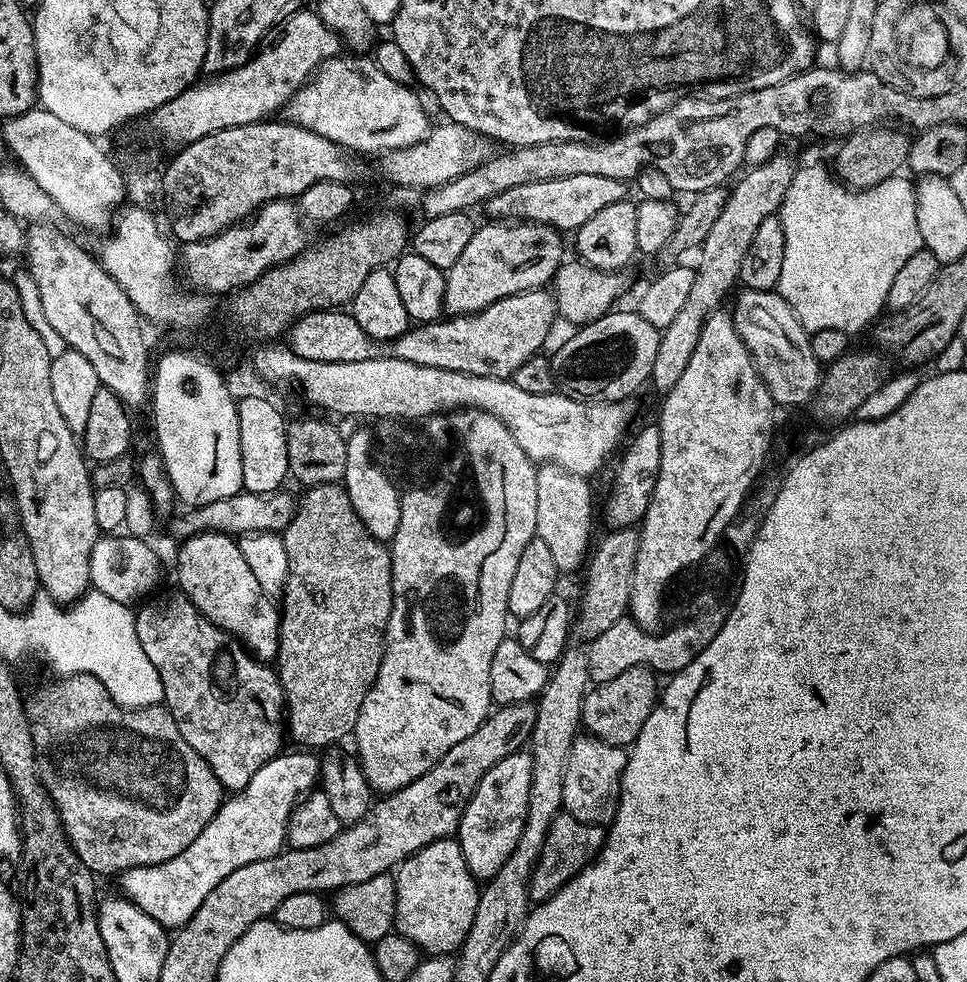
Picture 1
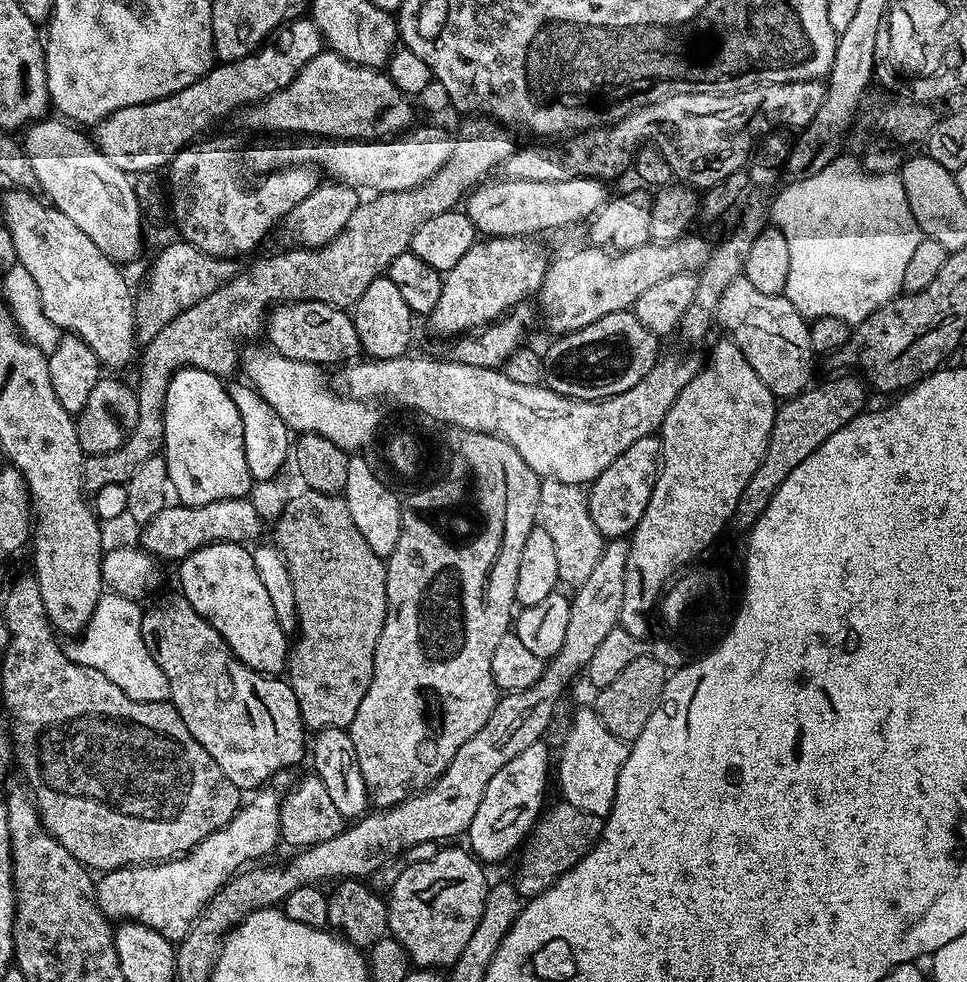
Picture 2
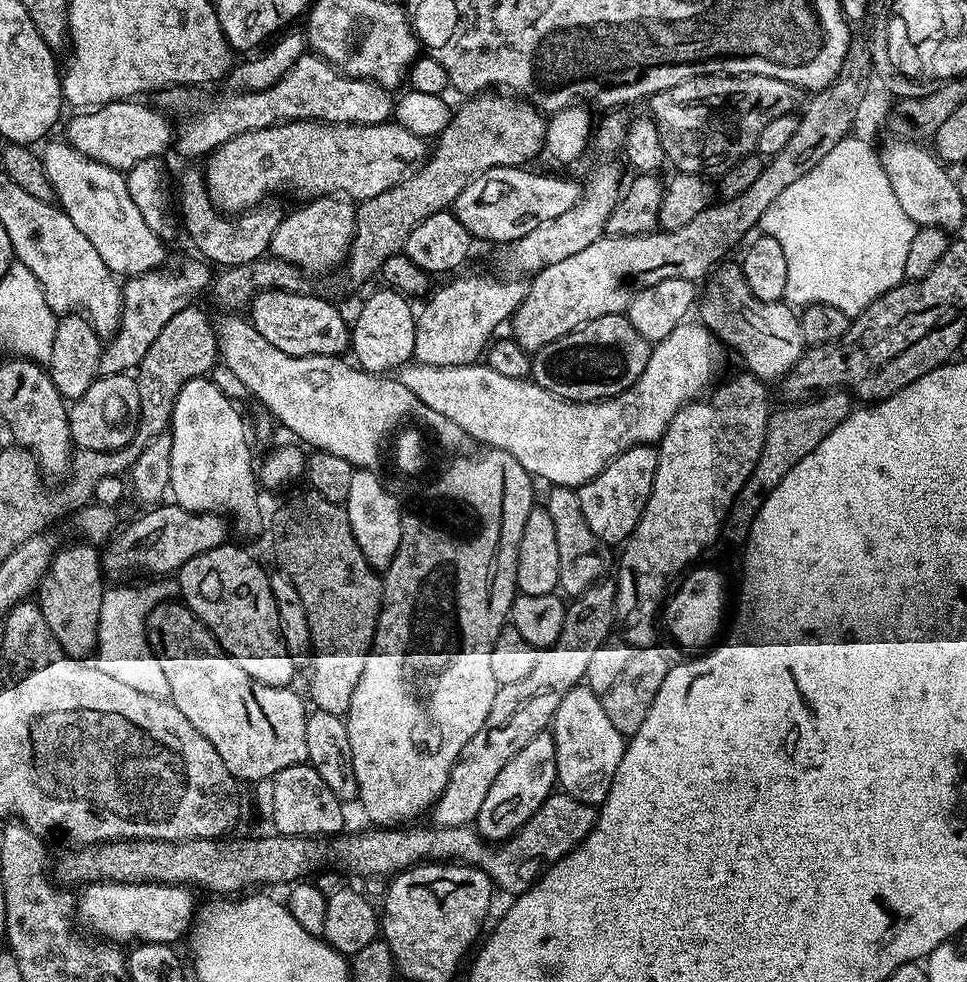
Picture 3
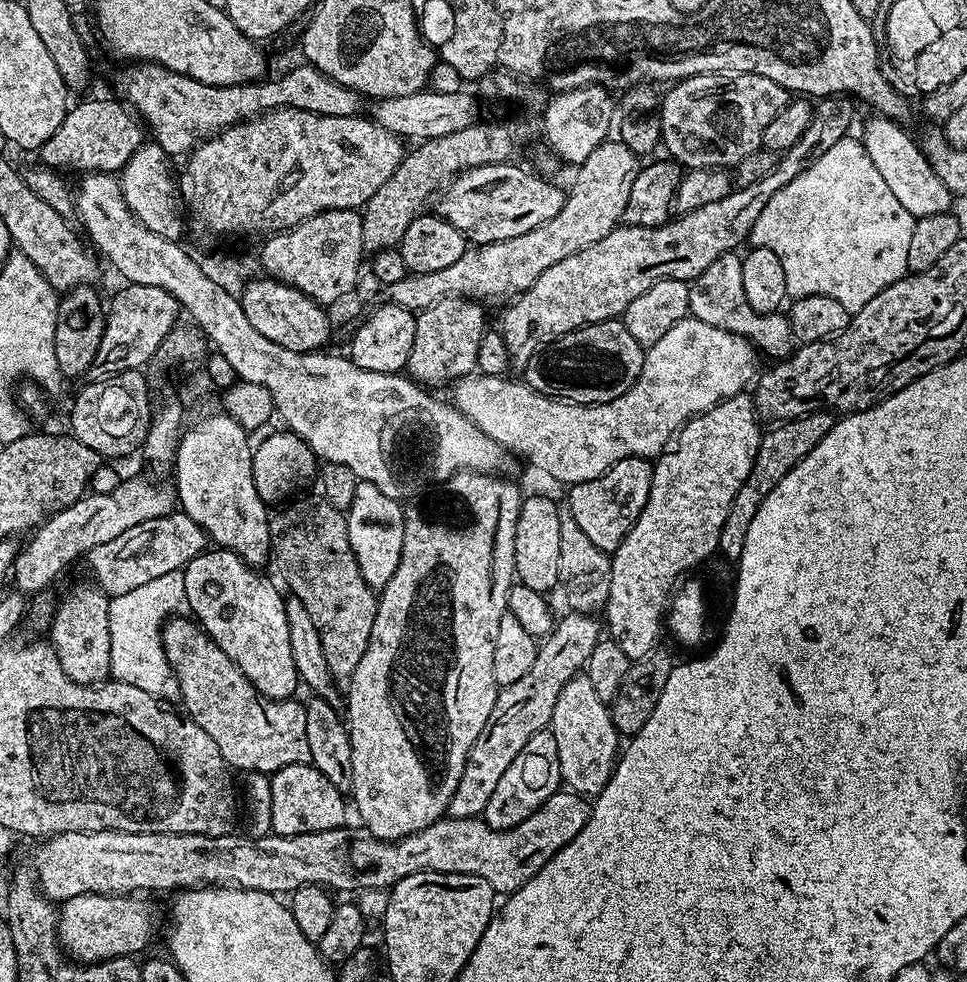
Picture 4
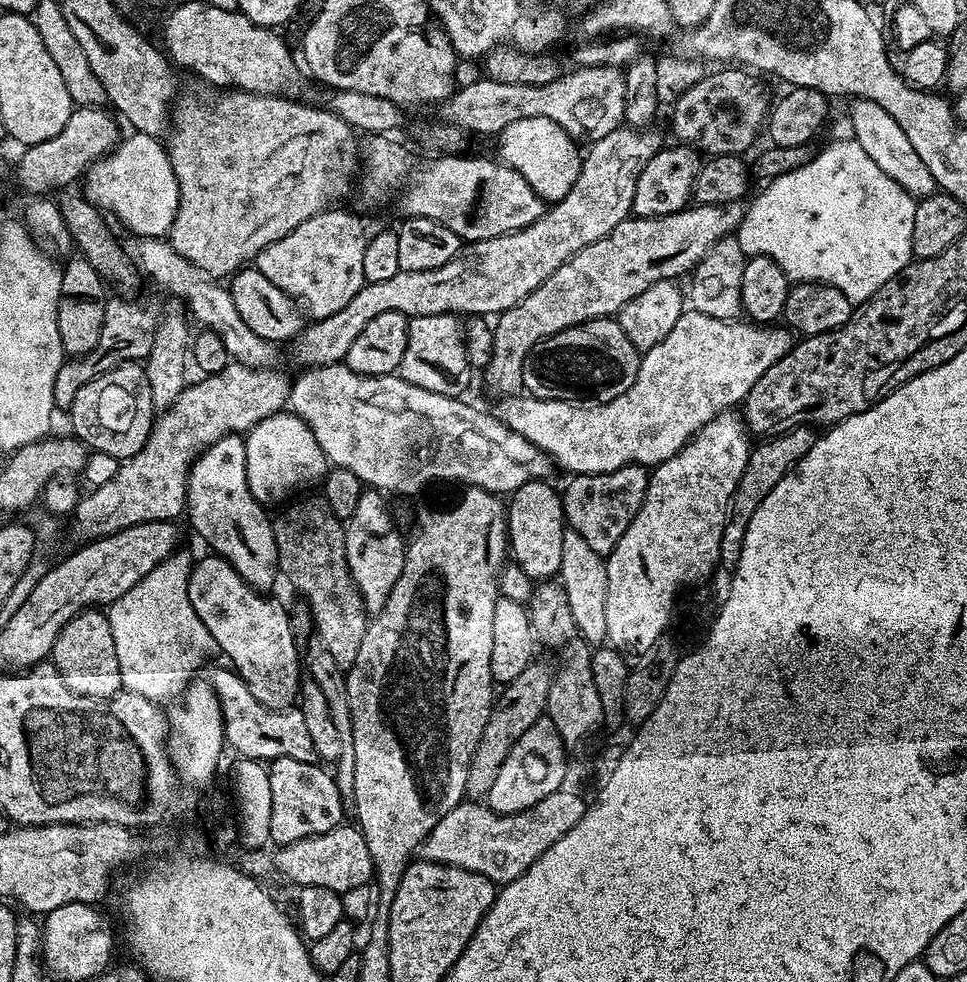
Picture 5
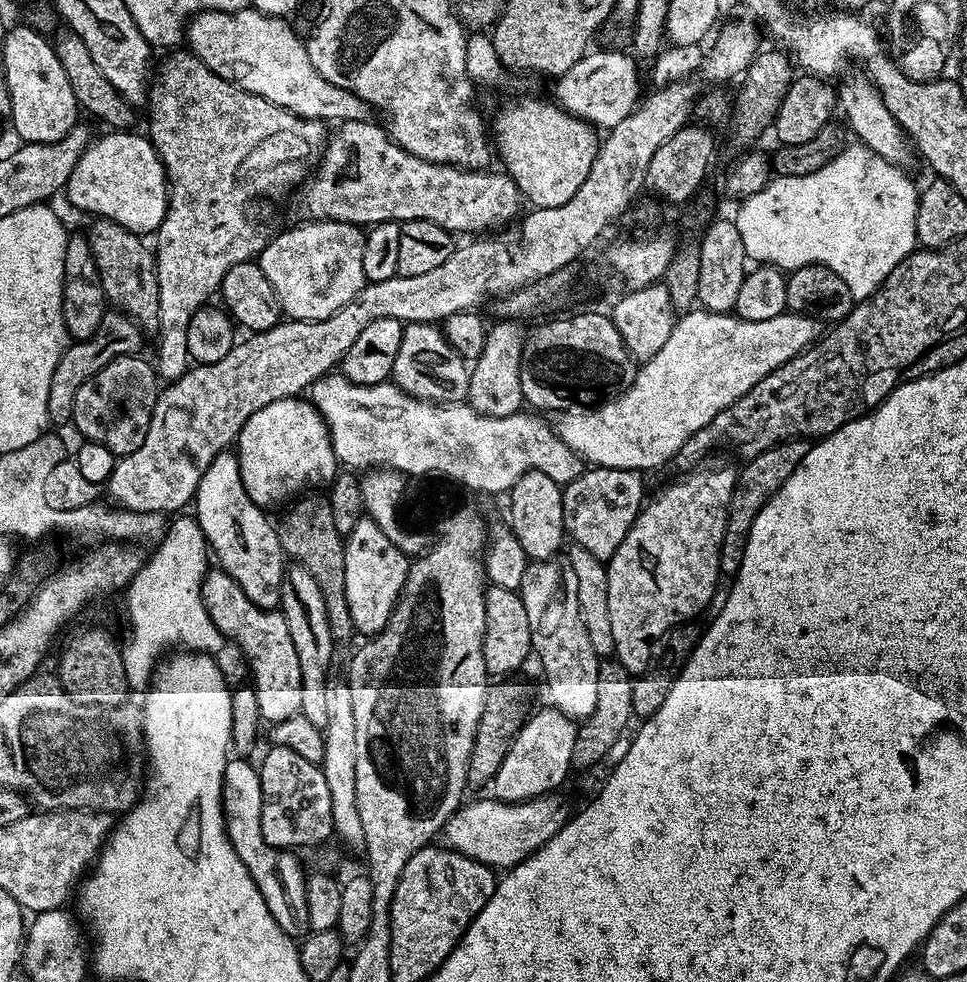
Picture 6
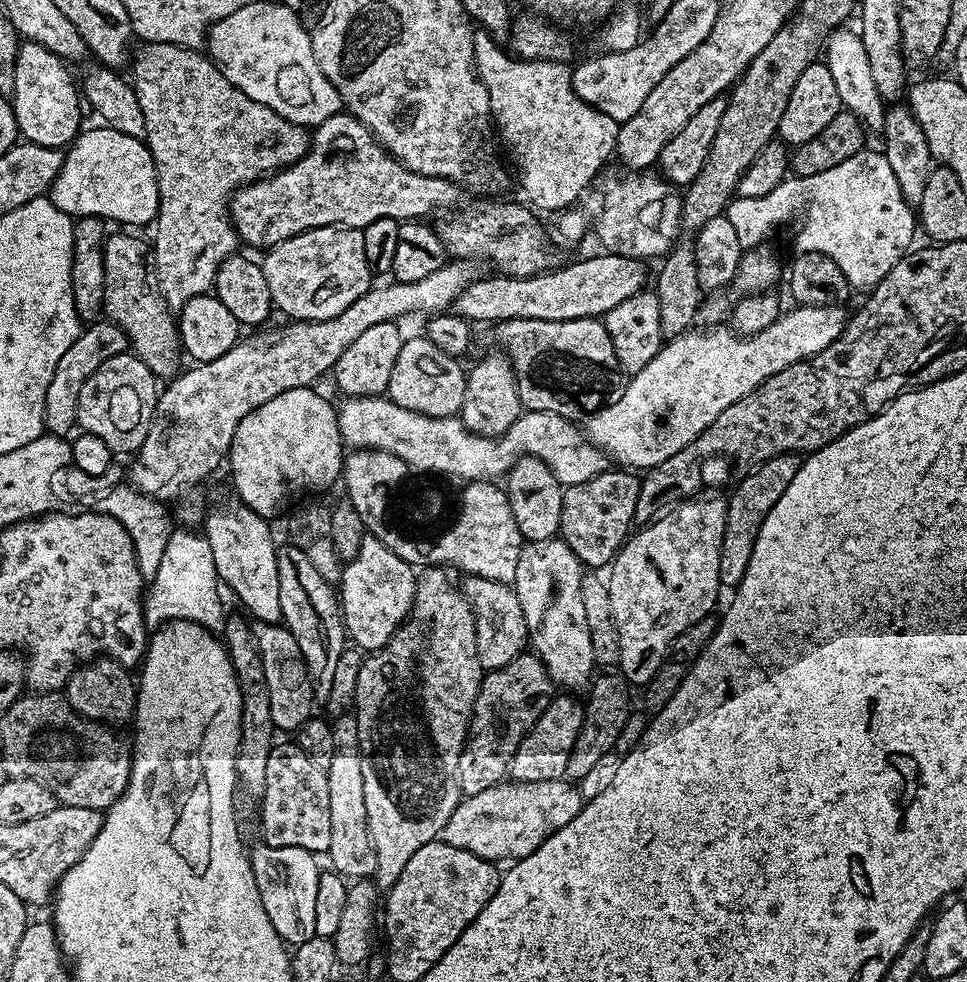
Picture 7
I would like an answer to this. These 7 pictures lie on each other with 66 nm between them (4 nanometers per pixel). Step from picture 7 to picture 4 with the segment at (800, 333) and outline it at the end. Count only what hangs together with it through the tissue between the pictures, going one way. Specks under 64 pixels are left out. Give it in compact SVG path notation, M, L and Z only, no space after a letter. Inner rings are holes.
M692 315L679 320L663 338L658 338L644 353L644 365L630 390L617 400L601 404L570 404L566 400L554 396L543 396L535 392L529 384L519 379L512 380L508 376L482 376L473 374L463 376L455 381L451 403L478 430L490 434L503 448L513 454L525 456L534 467L556 480L561 480L564 486L581 484L590 478L598 478L614 462L622 462L622 458L642 456L656 458L673 443L674 437L691 416L710 410L721 400L731 396L741 395L744 388L753 383L758 376L756 368L758 349L755 344L738 334L730 334L730 330L718 330L718 326L710 326L710 322L702 322Z

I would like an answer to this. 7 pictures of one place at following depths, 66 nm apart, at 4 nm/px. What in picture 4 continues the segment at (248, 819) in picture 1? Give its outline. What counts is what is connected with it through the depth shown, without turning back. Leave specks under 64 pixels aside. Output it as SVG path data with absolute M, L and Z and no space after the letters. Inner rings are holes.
M78 894L78 898L70 898L69 900L63 901L58 908L58 915L60 918L60 947L64 949L65 953L67 953L67 955L71 957L73 961L82 964L97 964L103 960L113 960L119 956L135 957L137 955L136 952L142 951L143 948L151 942L152 935L154 935L156 932L156 908L148 900L151 899L141 898L136 894L121 894L119 896L103 896L102 894Z

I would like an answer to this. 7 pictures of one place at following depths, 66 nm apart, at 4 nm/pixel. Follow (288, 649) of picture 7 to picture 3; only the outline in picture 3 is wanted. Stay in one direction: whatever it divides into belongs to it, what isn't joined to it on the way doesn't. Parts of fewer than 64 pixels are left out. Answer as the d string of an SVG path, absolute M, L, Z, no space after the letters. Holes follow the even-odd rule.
M232 542L219 544L214 550L206 550L205 553L198 554L197 557L190 558L188 562L179 568L178 577L178 592L181 592L183 603L188 605L189 610L206 625L207 628L214 634L214 638L220 644L220 651L224 652L230 658L234 658L238 662L238 666L242 666L242 670L246 670L246 674L250 674L250 678L256 680L260 686L278 686L279 688L287 688L293 682L292 679L296 676L296 664L293 653L286 650L286 642L282 642L282 630L278 626L278 610L274 606L274 594L270 590L270 582L268 581L269 573L264 572L264 568L247 552L244 548L235 548Z

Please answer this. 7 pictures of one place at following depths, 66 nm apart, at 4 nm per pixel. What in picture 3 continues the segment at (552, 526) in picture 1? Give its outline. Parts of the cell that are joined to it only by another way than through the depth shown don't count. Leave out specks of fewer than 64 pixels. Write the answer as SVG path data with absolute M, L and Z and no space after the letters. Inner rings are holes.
M552 486L547 489L546 507L554 522L554 531L558 537L558 574L560 575L559 591L565 597L581 596L587 588L605 579L608 568L609 545L604 544L590 530L582 510L578 506L578 494L574 488Z

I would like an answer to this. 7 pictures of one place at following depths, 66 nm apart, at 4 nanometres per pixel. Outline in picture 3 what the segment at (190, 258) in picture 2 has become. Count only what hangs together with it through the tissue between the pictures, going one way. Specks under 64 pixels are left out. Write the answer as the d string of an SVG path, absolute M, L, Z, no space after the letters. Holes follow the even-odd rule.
M203 259L188 260L177 272L163 276L163 271L143 272L141 276L125 279L122 284L122 310L120 311L120 328L116 335L104 344L104 353L100 356L101 376L118 376L131 373L139 368L142 358L146 358L146 350L154 343L154 338L162 334L166 322L174 318L184 308L193 303L192 300L204 287L209 287L214 272Z

